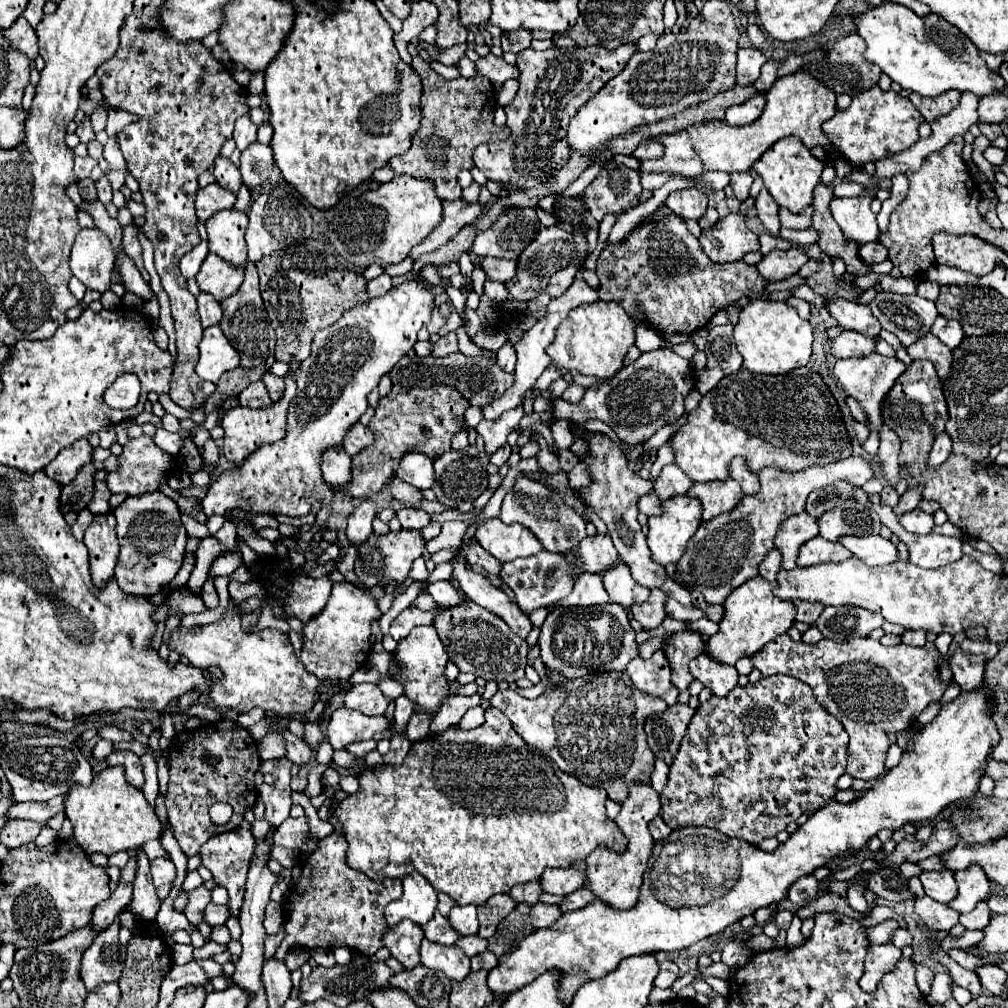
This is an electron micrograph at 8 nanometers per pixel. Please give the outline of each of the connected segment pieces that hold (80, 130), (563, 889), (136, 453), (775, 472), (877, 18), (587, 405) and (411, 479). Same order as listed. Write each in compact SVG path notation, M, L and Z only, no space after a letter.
M84 118L84 120L78 124L76 134L80 136L80 142L84 142L84 144L88 144L90 140L94 140L94 130L92 130L92 126L90 126L90 118Z
M548 868L544 876L540 876L542 890L548 894L558 894L558 896L568 896L574 890L584 886L584 870L582 868Z
M140 436L130 440L124 446L124 452L120 454L120 466L118 470L110 472L106 482L112 494L128 494L128 496L136 496L136 494L144 494L144 492L152 492L152 490L160 490L162 484L166 484L166 472L170 472L174 468L172 464L172 456L160 448L156 448L156 444L152 442L150 436Z
M846 458L828 466L810 466L800 472L780 472L778 468L762 468L758 472L760 492L754 496L744 496L732 512L724 512L708 522L702 522L684 556L676 562L674 580L680 586L690 586L702 592L708 604L722 604L726 596L754 578L758 574L758 564L764 560L766 552L772 550L772 540L778 526L792 514L804 512L806 498L812 490L834 484L848 482L852 486L862 486L874 476L874 462L862 458Z
M882 2L862 14L854 16L856 34L866 42L864 58L878 64L884 74L898 82L904 90L918 92L920 96L938 96L950 88L960 92L970 90L986 96L1004 88L1002 76L992 72L980 58L978 48L942 16L918 16L910 8L896 2Z
M666 346L644 352L636 362L622 368L610 382L586 388L578 404L554 400L554 418L570 418L572 422L584 422L598 418L606 422L622 442L640 444L646 442L658 428L674 424L684 414L684 398L694 388L694 370L690 360L678 356Z
M406 452L396 466L396 476L404 482L416 486L418 490L430 488L434 484L432 460L420 452Z

